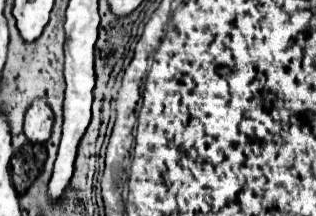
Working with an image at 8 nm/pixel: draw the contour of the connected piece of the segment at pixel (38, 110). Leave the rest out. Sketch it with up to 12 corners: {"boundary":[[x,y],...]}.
{"boundary":[[42,99],[30,103],[24,133],[32,143],[50,137],[54,113]]}

